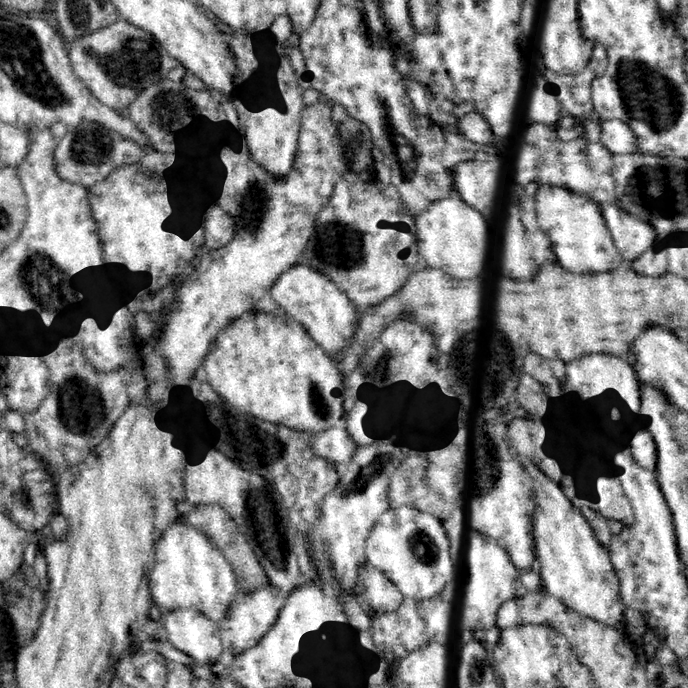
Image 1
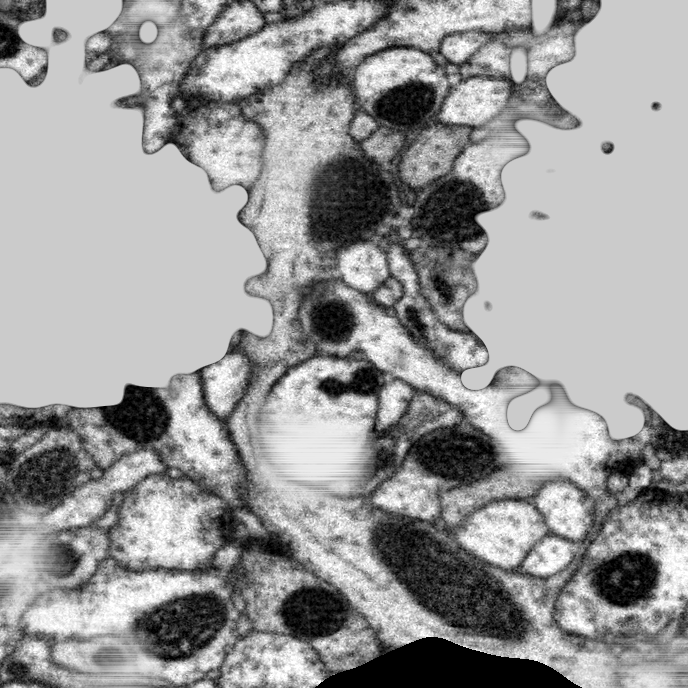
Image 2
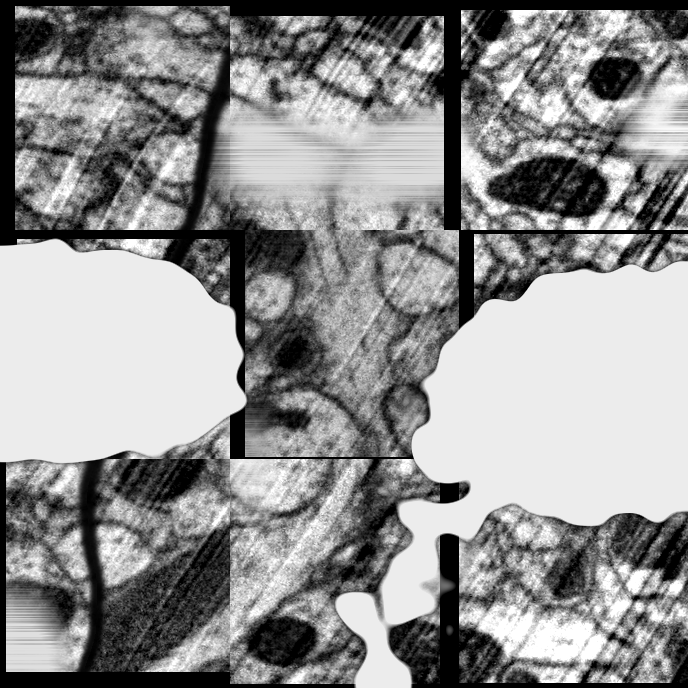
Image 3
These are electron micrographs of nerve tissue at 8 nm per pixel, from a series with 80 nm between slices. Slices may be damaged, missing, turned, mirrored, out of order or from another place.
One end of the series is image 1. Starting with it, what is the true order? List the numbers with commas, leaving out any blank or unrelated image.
1, 2, 3

